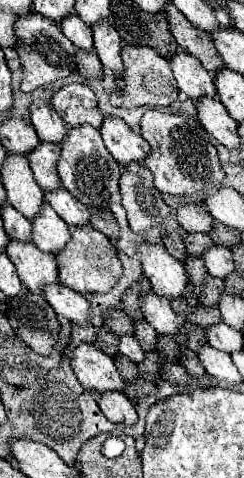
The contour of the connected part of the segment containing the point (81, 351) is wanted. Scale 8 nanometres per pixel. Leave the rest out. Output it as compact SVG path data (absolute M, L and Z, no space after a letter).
M79 343L71 357L71 367L79 383L89 391L123 391L123 379L113 359L91 343Z

